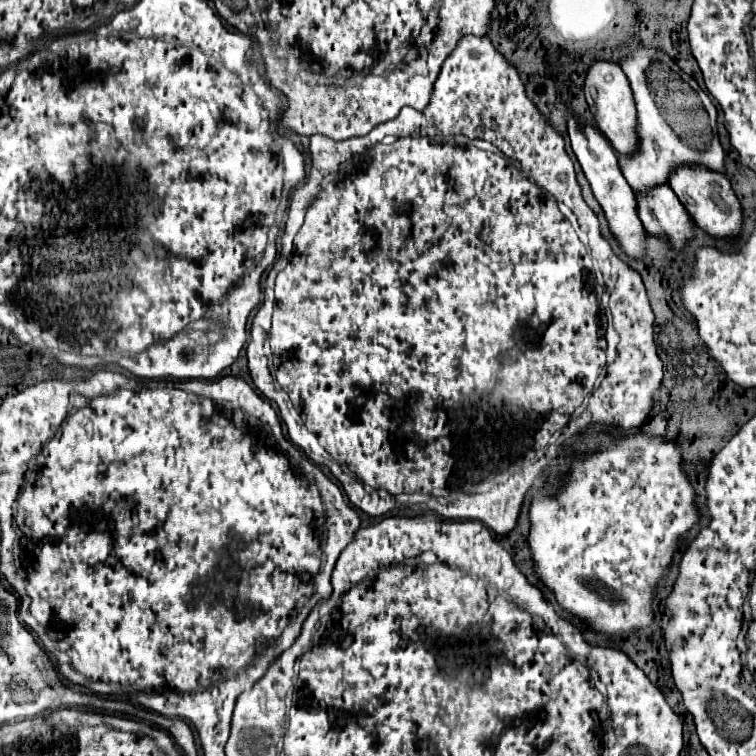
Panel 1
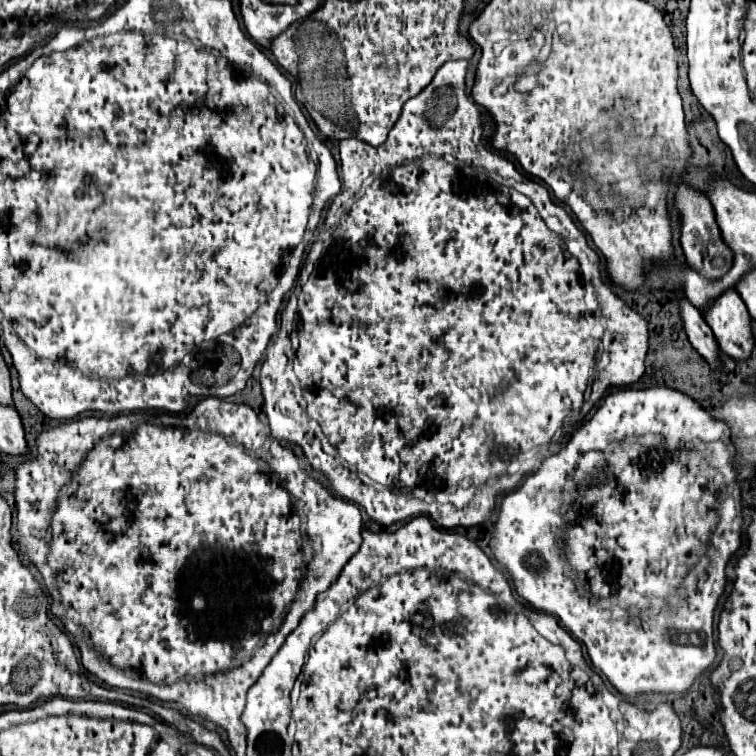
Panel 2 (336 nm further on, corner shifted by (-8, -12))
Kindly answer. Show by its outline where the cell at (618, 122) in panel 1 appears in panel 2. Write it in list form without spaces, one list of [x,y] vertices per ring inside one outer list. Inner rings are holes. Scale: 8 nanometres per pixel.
[[[678,186],[676,190],[676,208],[682,216],[682,236],[680,236],[680,242],[682,242],[682,248],[684,248],[684,254],[686,254],[686,260],[688,260],[688,266],[694,268],[700,276],[708,278],[708,280],[718,280],[722,278],[730,266],[732,266],[732,260],[734,260],[734,254],[732,250],[724,244],[722,240],[722,234],[720,234],[720,228],[716,224],[716,214],[714,214],[714,208],[710,204],[710,200],[706,200],[704,194],[692,190],[692,188],[686,188],[686,186]],[[720,254],[724,256],[726,260],[726,266],[722,270],[718,268],[712,268],[710,260]]]

